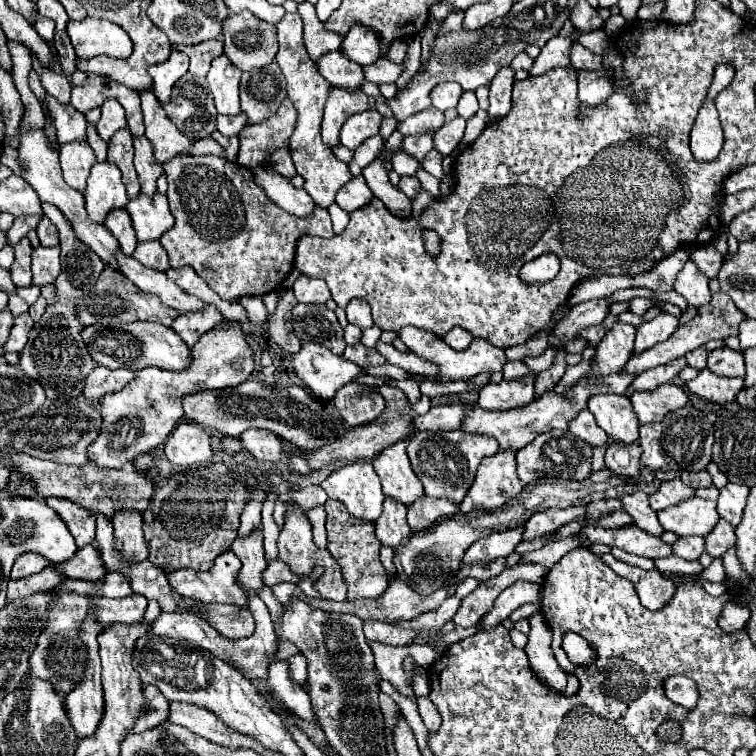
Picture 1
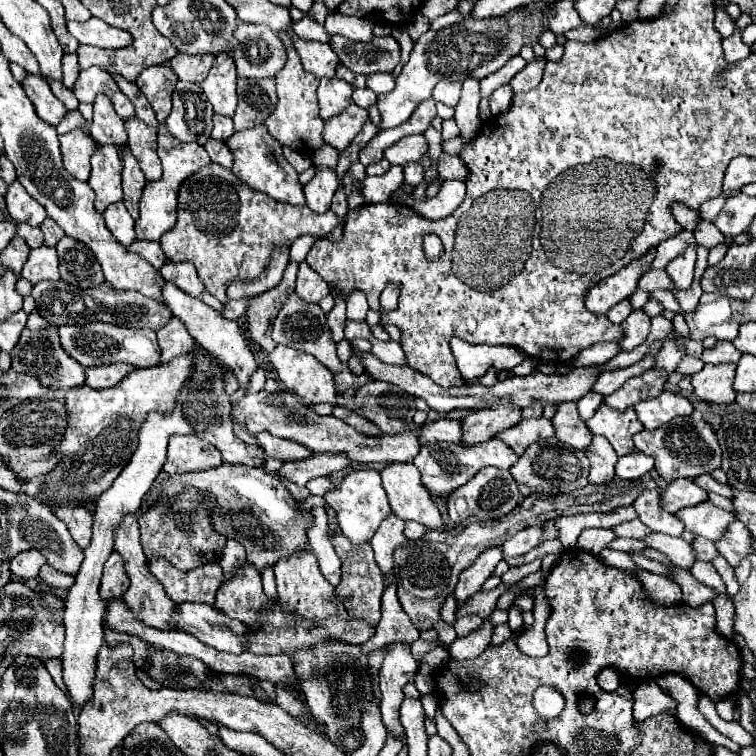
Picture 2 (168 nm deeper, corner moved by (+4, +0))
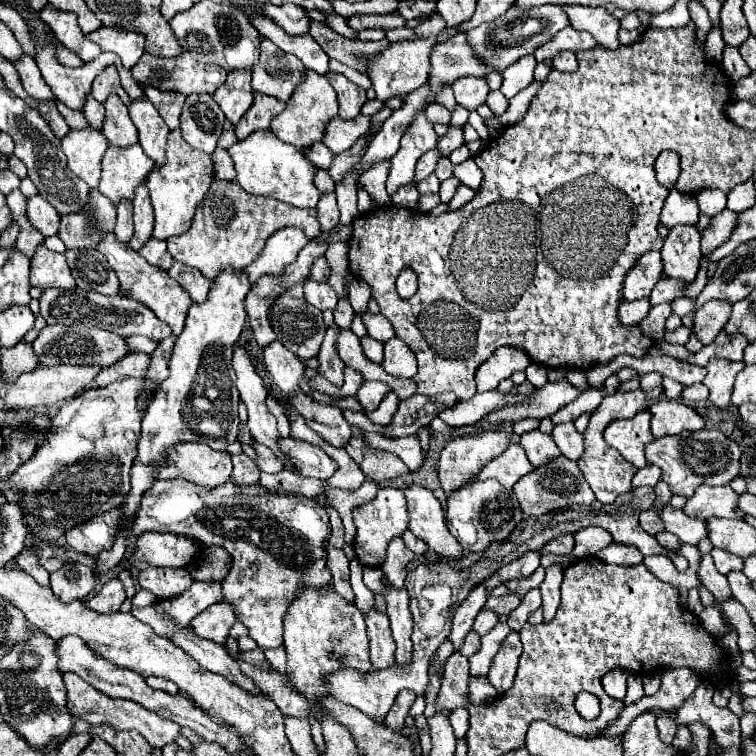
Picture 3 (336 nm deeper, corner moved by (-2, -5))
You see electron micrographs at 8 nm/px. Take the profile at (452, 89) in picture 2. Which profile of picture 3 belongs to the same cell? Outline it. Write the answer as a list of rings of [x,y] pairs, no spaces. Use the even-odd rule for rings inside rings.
[[[464,76],[452,84],[454,98],[460,106],[466,110],[476,110],[480,104],[486,102],[488,96],[488,84],[486,78],[474,78],[474,76]]]

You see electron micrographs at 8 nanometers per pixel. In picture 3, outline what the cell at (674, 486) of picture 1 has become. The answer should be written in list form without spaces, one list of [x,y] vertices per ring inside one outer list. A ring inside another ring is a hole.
[[[700,484],[694,490],[694,494],[686,500],[686,506],[682,510],[684,510],[684,514],[688,514],[692,518],[698,518],[698,520],[708,520],[712,516],[718,516],[718,518],[742,518],[744,512],[740,512],[736,500],[738,500],[738,494],[730,486],[704,486],[704,484]]]

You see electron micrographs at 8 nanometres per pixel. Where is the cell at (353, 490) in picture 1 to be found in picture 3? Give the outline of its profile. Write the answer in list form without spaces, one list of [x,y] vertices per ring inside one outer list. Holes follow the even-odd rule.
[[[378,488],[376,498],[356,506],[352,510],[352,518],[356,524],[356,538],[354,538],[354,552],[364,566],[380,566],[384,562],[384,552],[388,546],[388,540],[392,536],[400,536],[408,526],[408,512],[406,512],[406,500],[404,494],[396,488]]]

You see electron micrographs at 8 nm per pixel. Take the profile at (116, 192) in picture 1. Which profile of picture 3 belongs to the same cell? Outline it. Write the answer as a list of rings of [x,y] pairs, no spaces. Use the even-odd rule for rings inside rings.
[[[136,144],[132,148],[108,148],[102,158],[102,178],[98,190],[116,206],[122,198],[132,200],[132,192],[140,180],[146,180],[152,160]]]

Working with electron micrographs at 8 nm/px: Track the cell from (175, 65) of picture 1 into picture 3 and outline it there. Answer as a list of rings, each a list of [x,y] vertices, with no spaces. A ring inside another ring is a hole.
[[[144,86],[144,94],[156,106],[160,116],[168,124],[168,128],[170,130],[178,128],[178,116],[180,116],[180,110],[184,106],[186,96],[180,92],[164,92],[164,90],[158,90],[154,86]]]

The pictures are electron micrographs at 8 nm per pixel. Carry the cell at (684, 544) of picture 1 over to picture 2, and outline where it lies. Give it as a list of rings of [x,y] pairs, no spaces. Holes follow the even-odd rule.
[[[696,537],[694,543],[692,543],[692,547],[694,547],[696,557],[698,557],[700,561],[714,561],[714,559],[718,557],[718,549],[716,549],[716,545],[714,545],[712,541],[708,541],[708,539]]]

